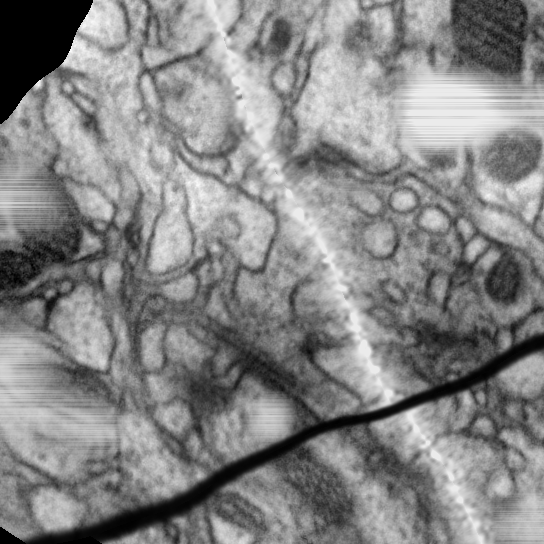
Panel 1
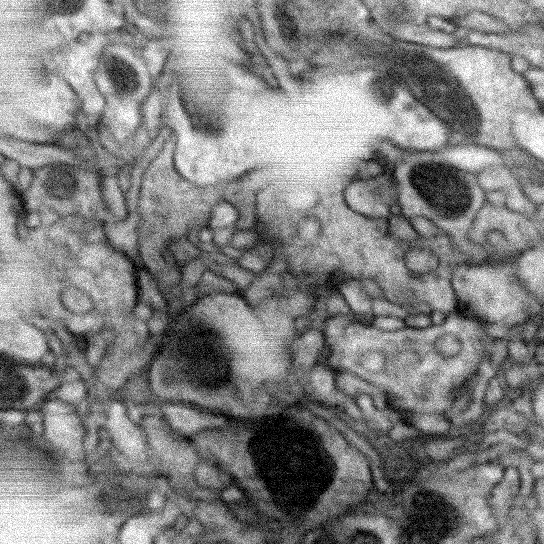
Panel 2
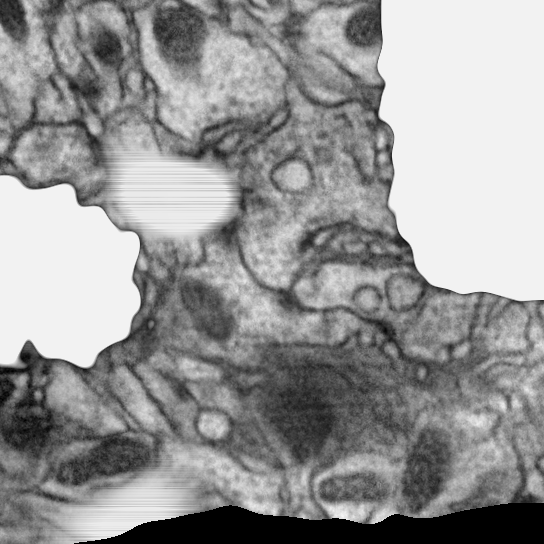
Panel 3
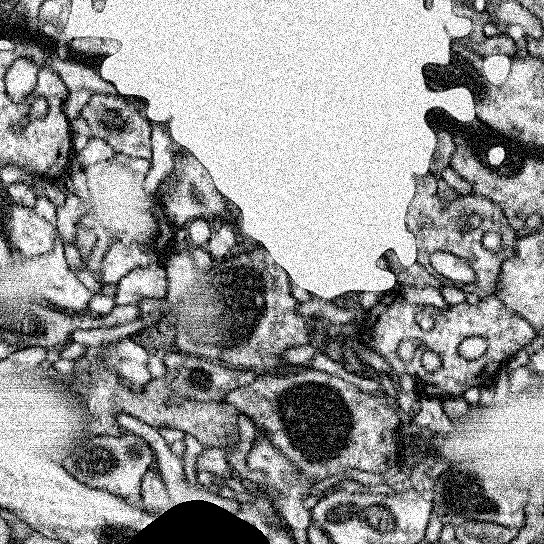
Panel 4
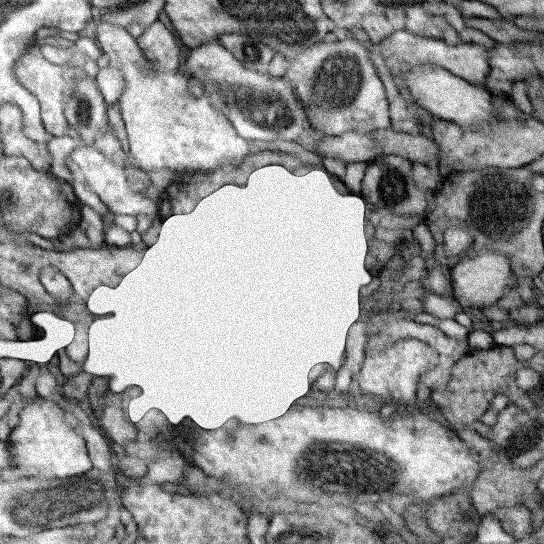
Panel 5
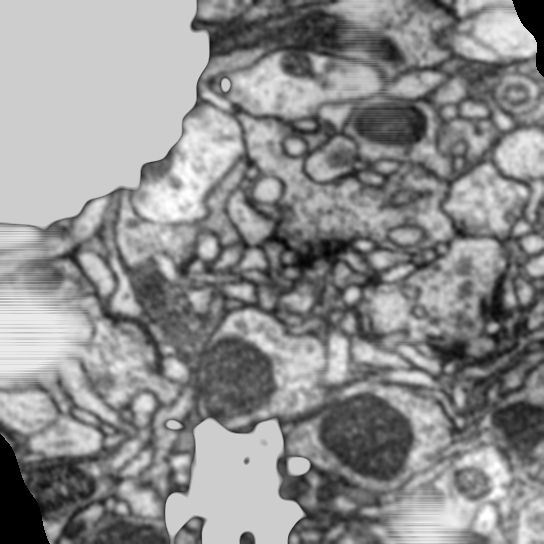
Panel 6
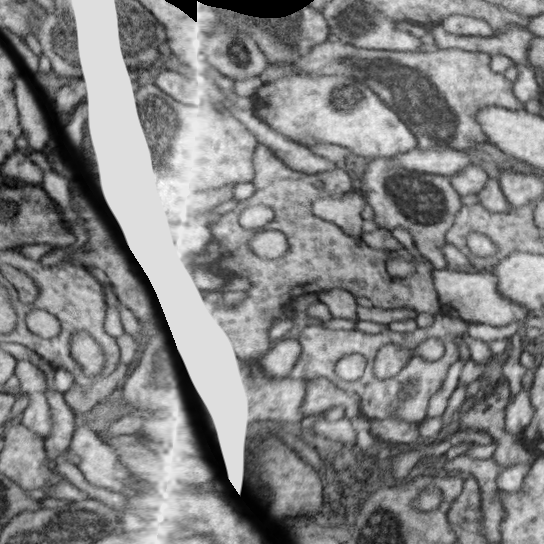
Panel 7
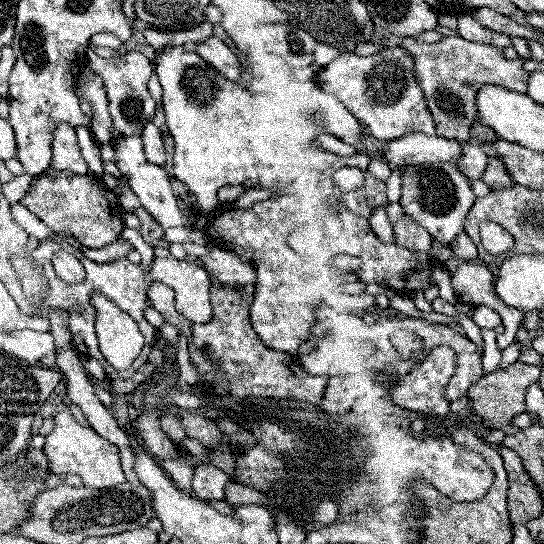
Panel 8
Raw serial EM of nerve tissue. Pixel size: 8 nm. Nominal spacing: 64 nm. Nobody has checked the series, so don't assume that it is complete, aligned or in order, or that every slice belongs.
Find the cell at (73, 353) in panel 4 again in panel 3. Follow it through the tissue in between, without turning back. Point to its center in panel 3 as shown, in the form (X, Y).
(67, 393)

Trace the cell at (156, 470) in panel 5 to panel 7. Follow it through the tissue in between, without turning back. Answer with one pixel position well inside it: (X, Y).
(199, 471)

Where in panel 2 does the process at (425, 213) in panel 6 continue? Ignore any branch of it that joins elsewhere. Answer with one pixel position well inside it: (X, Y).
(350, 246)

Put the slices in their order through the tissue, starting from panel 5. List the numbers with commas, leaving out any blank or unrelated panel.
5, 1, 8, 3, 7, 2, 6, 4

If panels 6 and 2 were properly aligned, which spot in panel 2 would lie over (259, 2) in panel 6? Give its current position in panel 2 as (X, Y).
(371, 20)

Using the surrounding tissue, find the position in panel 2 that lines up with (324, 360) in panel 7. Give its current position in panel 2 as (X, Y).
(345, 352)

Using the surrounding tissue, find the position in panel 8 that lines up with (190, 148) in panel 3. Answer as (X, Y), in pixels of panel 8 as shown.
(205, 205)

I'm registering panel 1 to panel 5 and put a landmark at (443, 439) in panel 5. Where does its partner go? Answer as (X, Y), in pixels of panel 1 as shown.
(412, 512)

